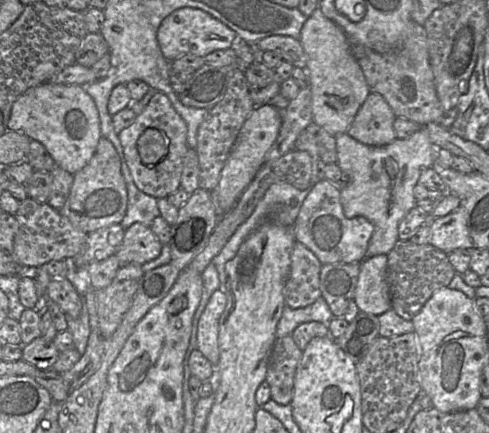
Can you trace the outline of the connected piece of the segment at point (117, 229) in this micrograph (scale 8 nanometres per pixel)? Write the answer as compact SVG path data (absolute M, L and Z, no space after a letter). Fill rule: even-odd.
M114 224L88 233L78 253L72 259L65 260L71 260L77 268L84 268L90 263L115 255L124 231L121 224Z

